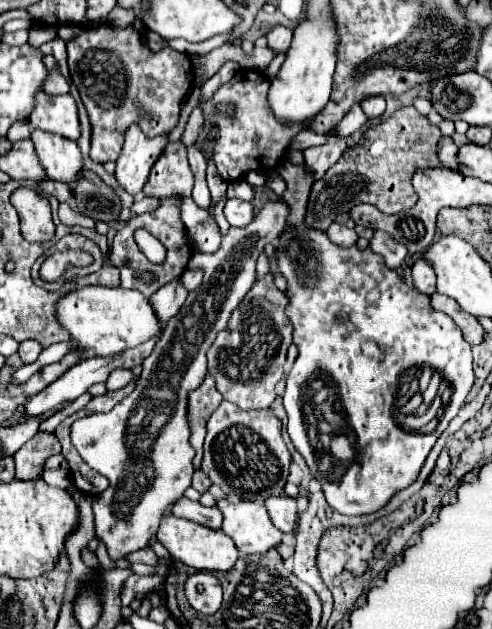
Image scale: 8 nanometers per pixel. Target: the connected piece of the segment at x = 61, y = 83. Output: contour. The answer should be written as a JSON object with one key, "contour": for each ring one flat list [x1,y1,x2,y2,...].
{"contour":[[44,56,44,66,48,70,48,78,44,80,44,92,46,94,66,94,68,92,68,82,60,76,58,64,52,56]]}

